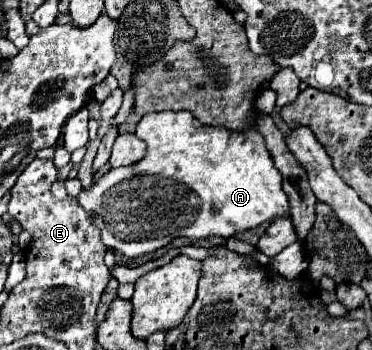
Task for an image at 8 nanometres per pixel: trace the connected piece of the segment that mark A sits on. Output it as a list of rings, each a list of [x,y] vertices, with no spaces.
[[[188,111],[146,113],[136,127],[136,135],[146,141],[148,153],[140,163],[110,169],[90,189],[84,189],[78,199],[90,215],[90,221],[102,231],[108,249],[136,259],[168,245],[176,237],[204,239],[220,235],[224,239],[238,231],[258,227],[278,215],[288,215],[282,175],[272,163],[272,155],[258,131],[230,131],[198,123]]]

